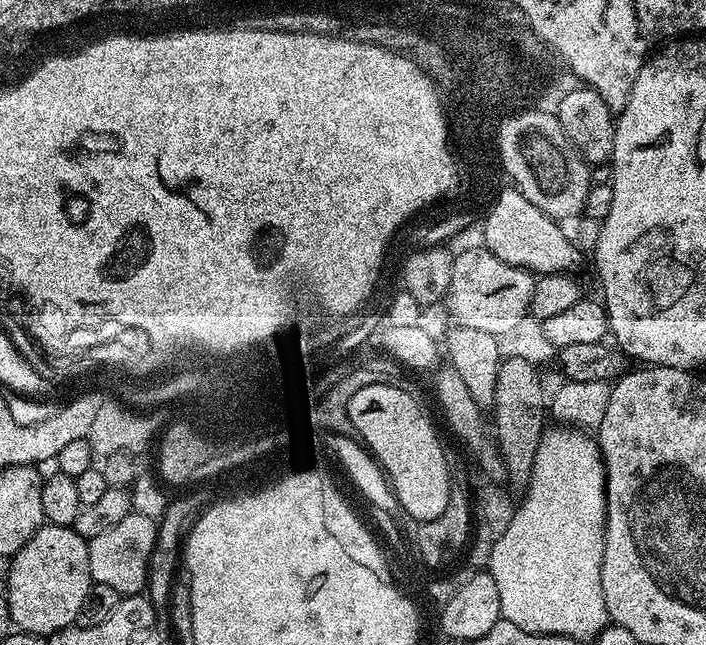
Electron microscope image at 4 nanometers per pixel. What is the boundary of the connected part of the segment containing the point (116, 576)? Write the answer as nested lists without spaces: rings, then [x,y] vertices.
[[[132,511],[122,518],[122,522],[110,526],[110,530],[102,530],[102,534],[91,537],[88,540],[88,557],[92,583],[110,586],[120,598],[141,595],[146,588],[147,566],[154,550],[156,529],[157,521]]]

